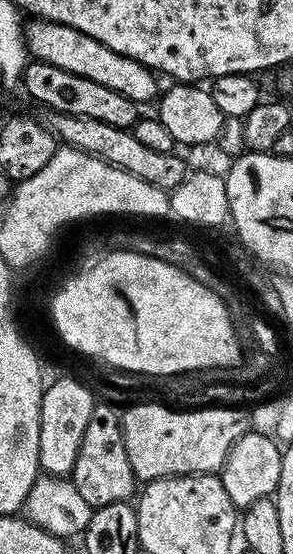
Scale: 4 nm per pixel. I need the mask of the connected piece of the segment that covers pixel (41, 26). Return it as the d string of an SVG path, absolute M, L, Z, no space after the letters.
M31 19L26 22L25 36L27 52L34 60L81 75L81 79L93 79L93 83L101 83L101 87L109 87L109 91L118 91L120 95L125 95L125 99L136 103L154 102L160 92L161 85L155 82L156 74L146 65L105 47L105 43L97 43L97 39L93 39L93 35L85 35L85 31L65 27L56 21Z

